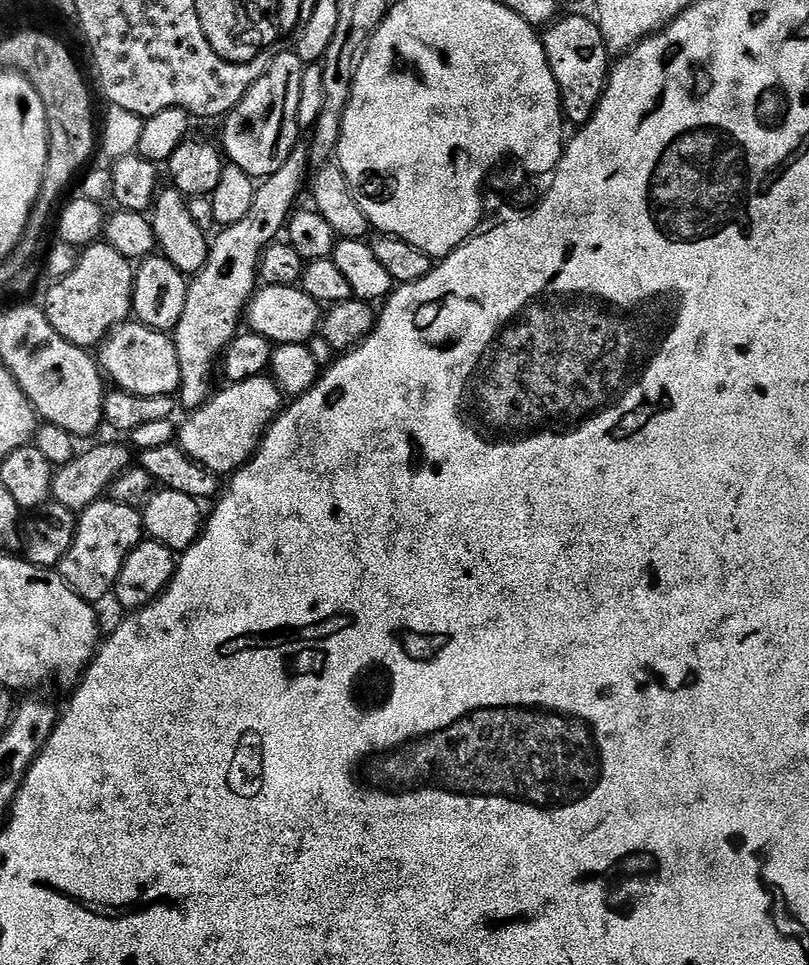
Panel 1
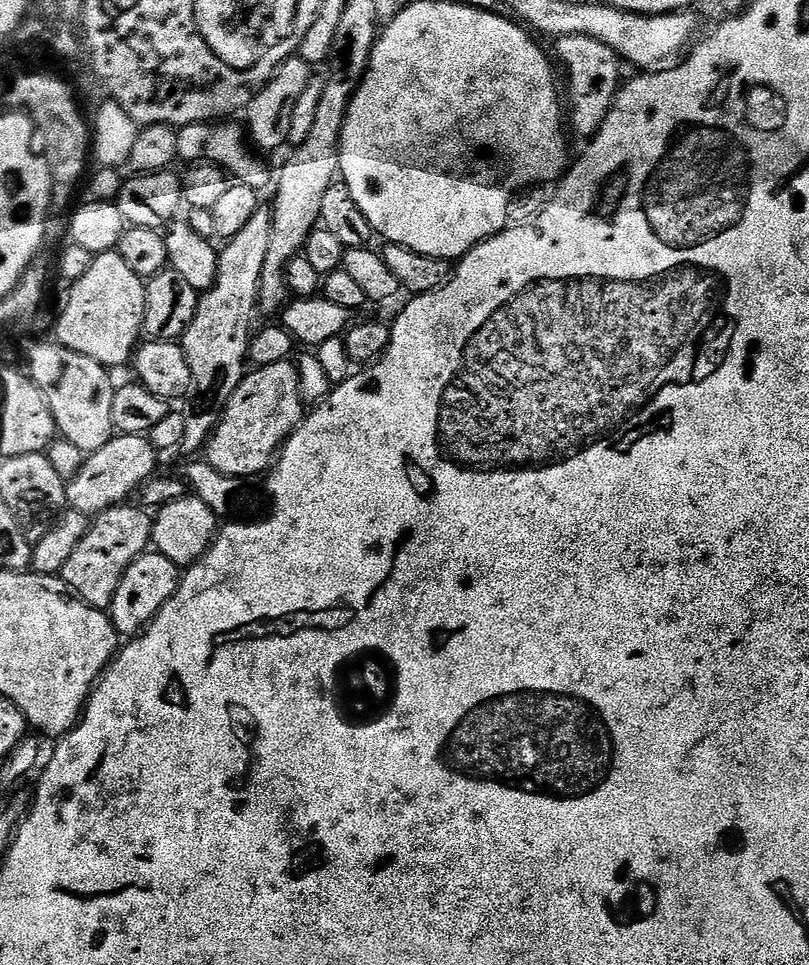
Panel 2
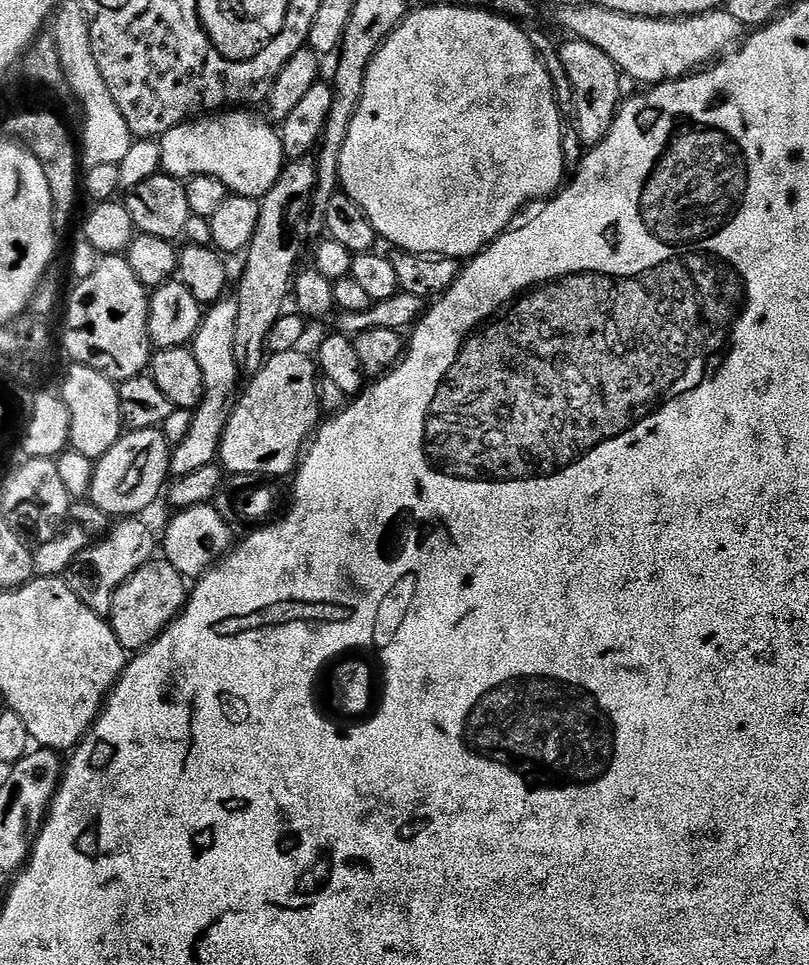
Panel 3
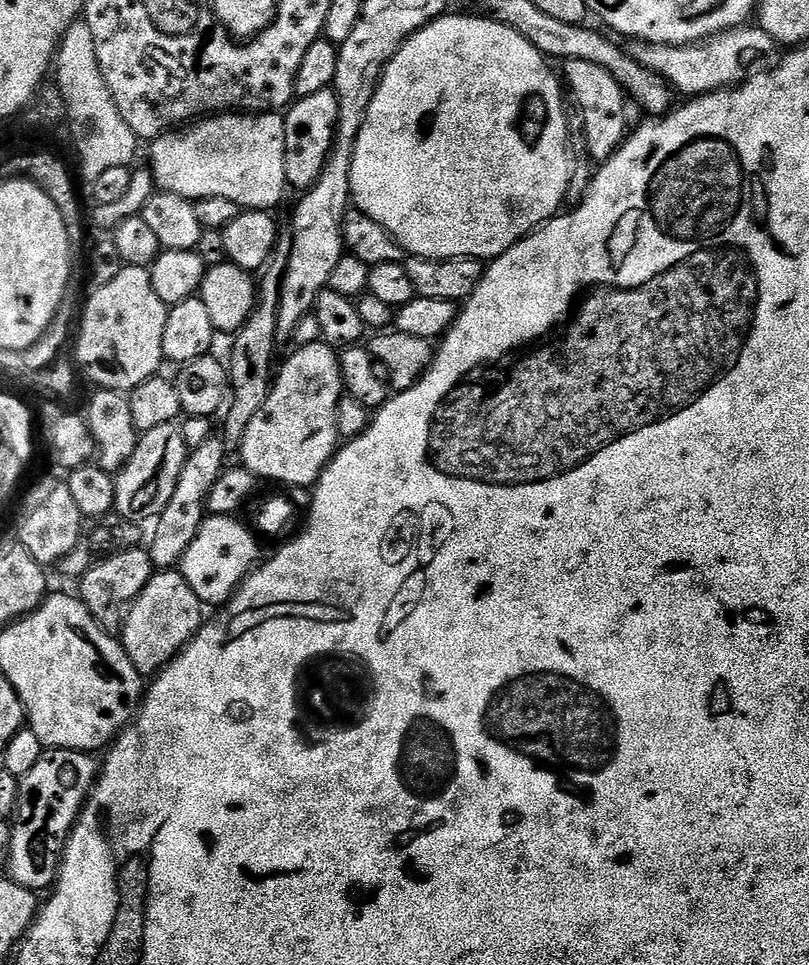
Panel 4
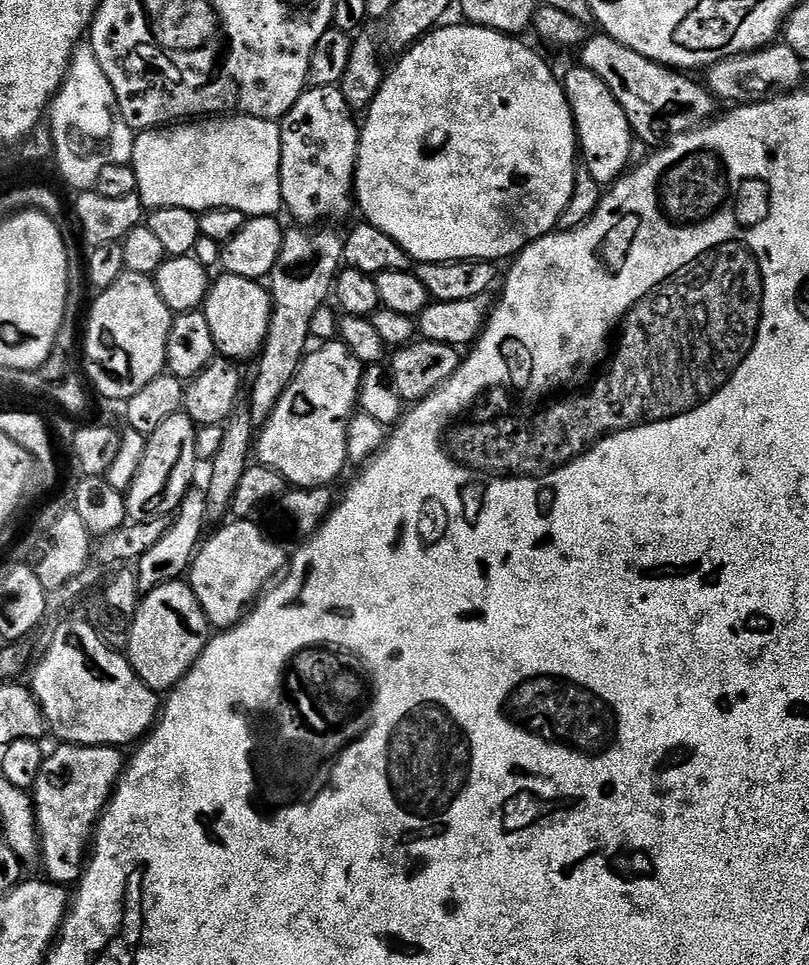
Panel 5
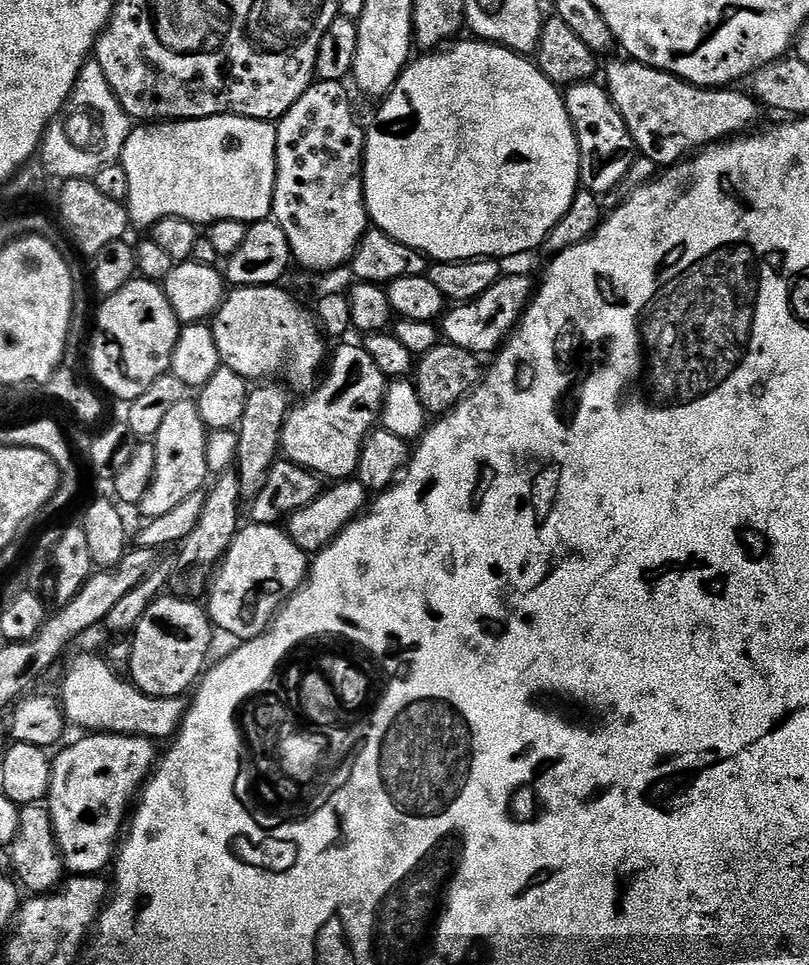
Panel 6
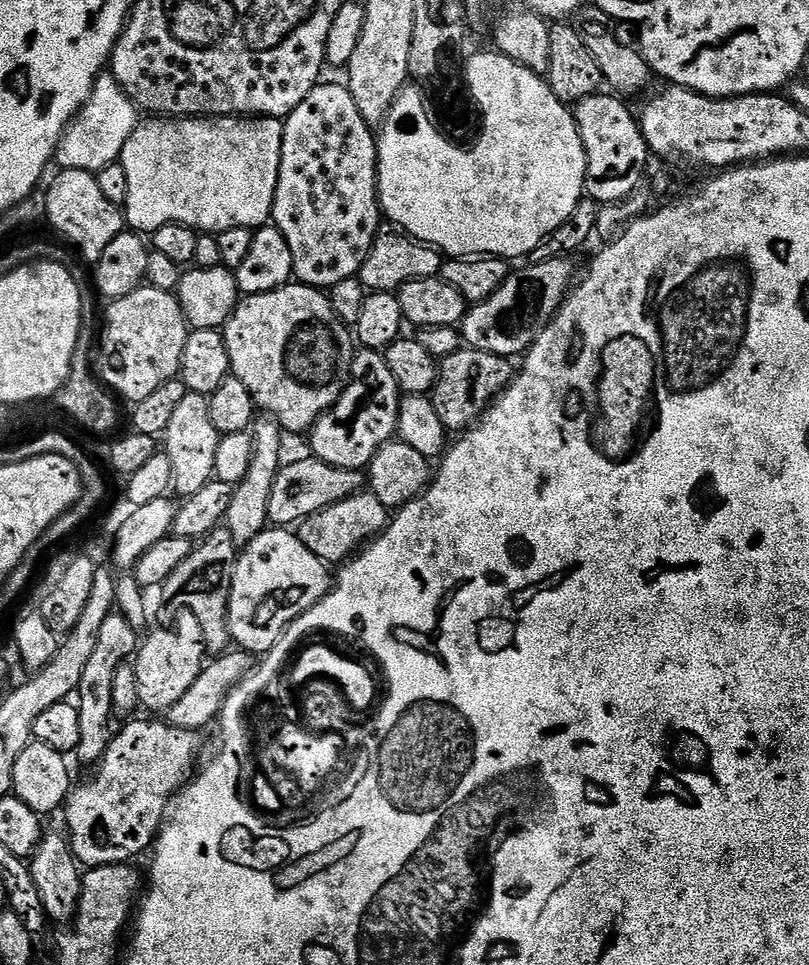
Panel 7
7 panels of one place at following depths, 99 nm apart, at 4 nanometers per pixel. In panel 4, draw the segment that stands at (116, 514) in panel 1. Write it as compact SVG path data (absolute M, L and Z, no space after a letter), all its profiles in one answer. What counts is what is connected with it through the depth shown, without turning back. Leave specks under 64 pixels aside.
M144 546L127 548L105 556L105 560L85 570L78 595L92 617L109 632L116 634L121 631L128 607L135 602L138 594L142 594L146 582L150 582L154 575L154 569L147 547Z

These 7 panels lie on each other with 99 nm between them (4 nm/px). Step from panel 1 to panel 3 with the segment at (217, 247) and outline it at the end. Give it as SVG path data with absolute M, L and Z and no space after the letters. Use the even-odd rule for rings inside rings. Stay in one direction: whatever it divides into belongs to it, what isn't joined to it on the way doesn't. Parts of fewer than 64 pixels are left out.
M222 298L204 313L204 321L190 347L202 366L204 398L194 409L189 434L172 450L171 475L179 478L194 474L206 466L217 463L224 431L236 408L238 393L242 388L242 373L234 358L234 322L238 322L238 302L234 298ZM241 380L241 384L240 384ZM237 391L237 392L236 392Z

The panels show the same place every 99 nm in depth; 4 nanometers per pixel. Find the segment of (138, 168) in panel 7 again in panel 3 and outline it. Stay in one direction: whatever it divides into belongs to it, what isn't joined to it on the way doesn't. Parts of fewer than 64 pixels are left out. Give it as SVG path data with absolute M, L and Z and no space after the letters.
M224 110L174 126L158 140L163 171L185 182L193 176L218 178L229 193L263 198L284 173L286 157L273 121L256 112L259 111Z

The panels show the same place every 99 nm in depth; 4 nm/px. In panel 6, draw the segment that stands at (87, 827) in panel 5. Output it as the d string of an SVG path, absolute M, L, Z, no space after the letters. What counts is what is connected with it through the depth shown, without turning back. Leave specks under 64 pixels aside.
M117 732L81 736L84 737L74 741L69 748L61 747L55 753L46 807L52 819L56 844L60 847L65 869L77 876L94 876L103 873L103 868L113 863L130 809L158 763L158 751L156 752L157 745L146 736L123 736Z

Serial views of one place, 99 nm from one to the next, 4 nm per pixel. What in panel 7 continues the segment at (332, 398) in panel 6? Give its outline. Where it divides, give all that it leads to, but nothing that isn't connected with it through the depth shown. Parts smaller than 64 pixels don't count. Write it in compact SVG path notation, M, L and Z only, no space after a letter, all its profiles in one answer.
M376 350L357 351L352 374L344 393L333 408L323 412L310 429L311 455L339 468L367 469L385 443L397 435L402 393L390 366Z

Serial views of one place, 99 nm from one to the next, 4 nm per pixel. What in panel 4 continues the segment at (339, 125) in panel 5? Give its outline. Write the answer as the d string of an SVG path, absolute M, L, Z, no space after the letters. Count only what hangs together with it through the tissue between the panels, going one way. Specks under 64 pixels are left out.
M331 88L318 94L301 96L287 109L284 116L286 126L286 178L291 187L307 190L315 185L322 174L325 162L332 153L332 140L336 137L338 98Z

